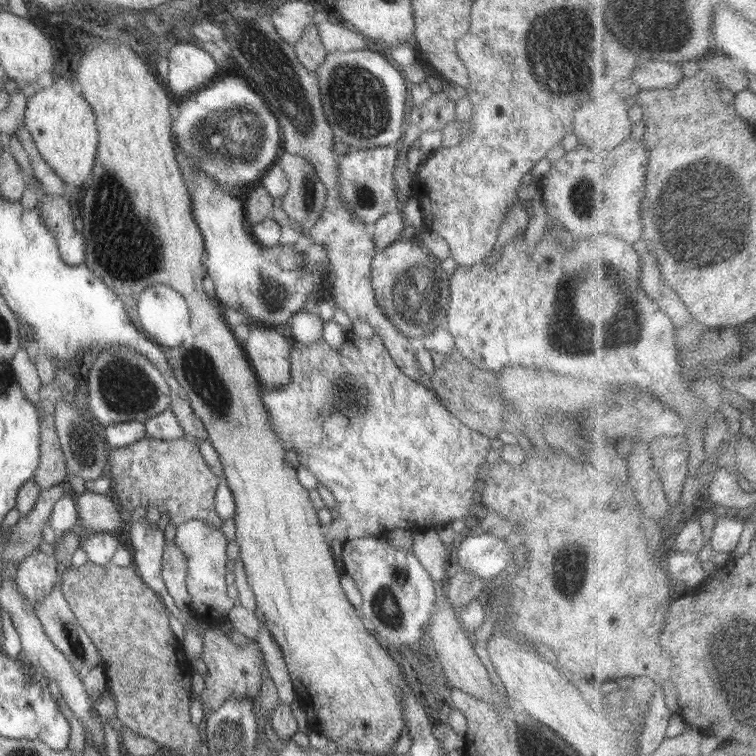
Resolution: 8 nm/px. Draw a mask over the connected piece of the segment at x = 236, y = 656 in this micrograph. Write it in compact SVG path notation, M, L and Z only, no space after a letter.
M217 626L204 629L202 660L207 664L207 672L203 675L206 682L200 697L204 707L215 712L222 704L230 698L251 698L259 693L262 682L262 674L267 668L261 647L254 639L249 639L245 646L236 645L228 638L224 631Z

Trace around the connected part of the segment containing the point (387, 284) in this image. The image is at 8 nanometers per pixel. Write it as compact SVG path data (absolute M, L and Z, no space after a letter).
M391 209L374 223L374 235L371 240L378 249L371 261L370 277L375 292L376 302L380 305L384 315L398 327L400 332L418 342L421 337L428 335L438 325L444 325L444 317L447 310L447 297L450 296L447 274L440 266L440 260L433 258L416 240L402 240L401 234L404 229L401 210Z

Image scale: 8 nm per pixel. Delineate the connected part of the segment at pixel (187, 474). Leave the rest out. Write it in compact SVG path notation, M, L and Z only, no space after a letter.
M144 436L134 444L110 447L108 451L110 474L112 474L109 485L116 491L115 497L126 517L136 506L145 506L145 510L149 510L148 506L156 506L160 511L163 523L170 521L178 526L187 520L201 520L217 529L222 528L223 520L215 511L215 495L220 483L224 482L224 476L220 478L216 475L216 471L212 471L196 443L188 441L185 437L167 441Z

